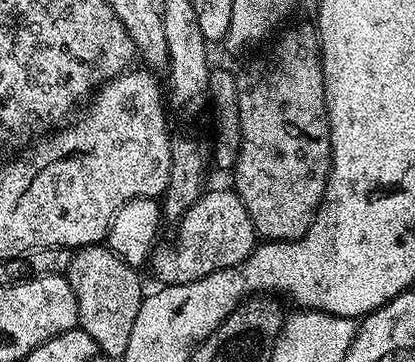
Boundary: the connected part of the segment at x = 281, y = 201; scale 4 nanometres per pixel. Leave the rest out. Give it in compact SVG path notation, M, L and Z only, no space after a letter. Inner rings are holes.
M312 24L297 25L289 29L262 57L254 59L250 65L245 65L241 73L236 74L237 94L239 95L239 123L241 124L241 150L237 167L232 174L232 184L243 203L247 207L247 215L251 215L251 223L255 227L258 238L265 241L294 241L309 232L311 223L317 214L317 208L321 205L321 197L325 194L325 184L329 178L329 167L333 164L333 152L331 151L331 139L329 138L329 116L325 106L325 76L321 66L321 43L317 39L316 28Z

